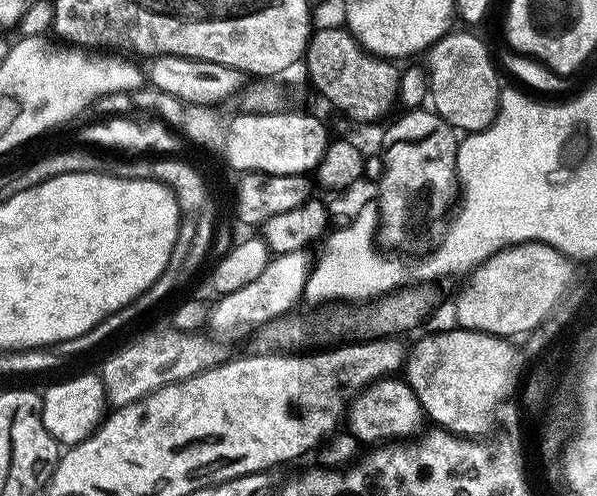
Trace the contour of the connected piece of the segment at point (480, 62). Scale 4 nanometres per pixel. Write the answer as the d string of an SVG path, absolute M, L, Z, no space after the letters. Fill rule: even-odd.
M450 31L445 34L444 37L440 37L435 44L427 51L427 72L429 74L429 97L431 98L431 109L432 112L438 113L440 117L448 124L452 125L454 129L460 131L462 134L468 135L471 133L477 133L480 129L486 129L490 123L492 123L495 118L497 118L497 99L499 96L498 86L493 86L493 61L495 65L495 57L493 59L492 55L485 50L485 45L476 37L473 33L457 33L458 31Z

